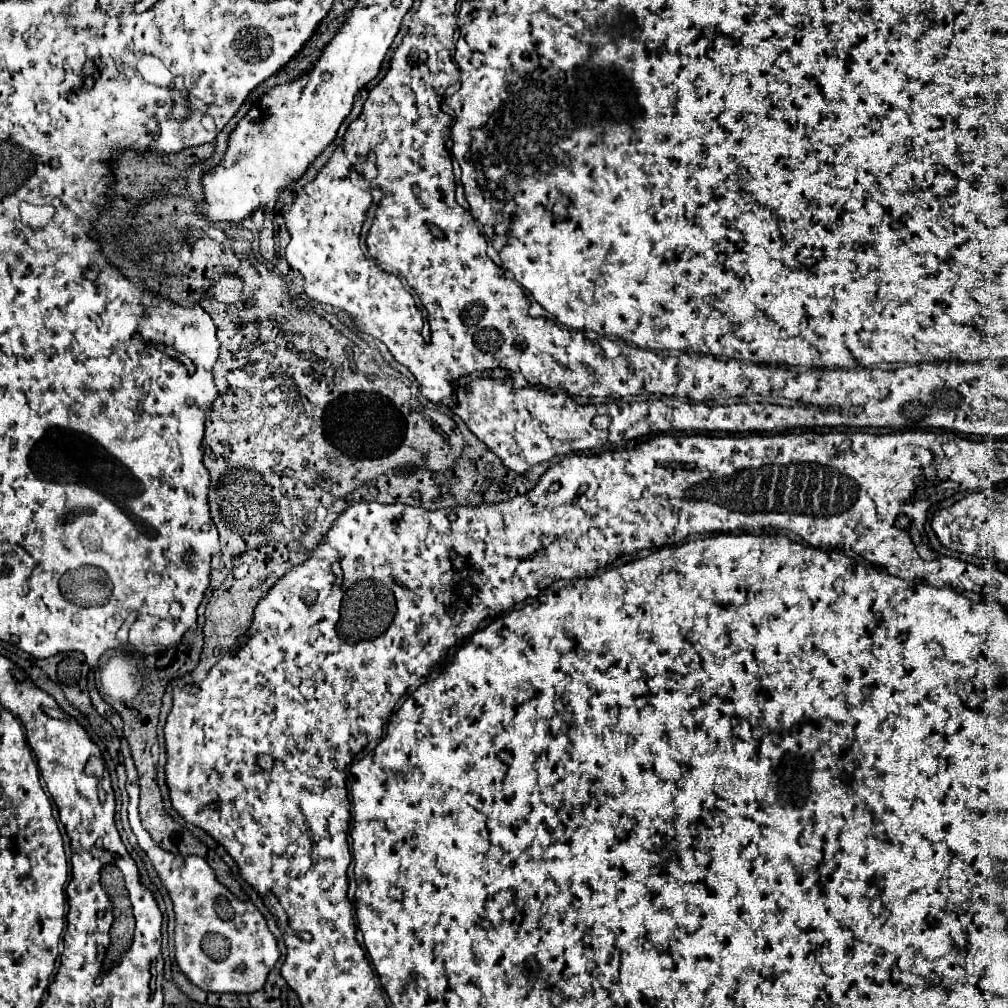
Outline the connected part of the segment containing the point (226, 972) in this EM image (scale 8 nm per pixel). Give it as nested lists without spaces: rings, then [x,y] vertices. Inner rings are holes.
[[[95,684],[89,686],[91,702],[101,716],[105,716],[119,740],[121,752],[127,766],[127,792],[129,792],[129,822],[131,830],[137,836],[137,844],[145,850],[147,858],[153,862],[163,886],[169,890],[175,908],[175,958],[179,968],[187,974],[187,978],[205,992],[255,992],[263,988],[267,974],[273,970],[281,952],[275,936],[267,928],[263,914],[255,908],[253,902],[237,900],[229,888],[225,888],[213,868],[201,856],[177,856],[159,848],[149,832],[141,826],[139,818],[139,774],[135,762],[131,758],[131,750],[127,740],[123,738],[123,720],[121,716],[101,698]]]

